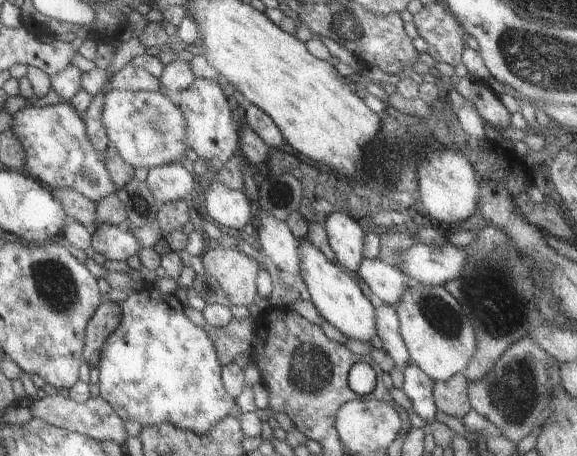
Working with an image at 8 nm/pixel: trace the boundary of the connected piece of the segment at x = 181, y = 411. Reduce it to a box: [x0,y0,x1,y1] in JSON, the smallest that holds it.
[97,284,236,434]

